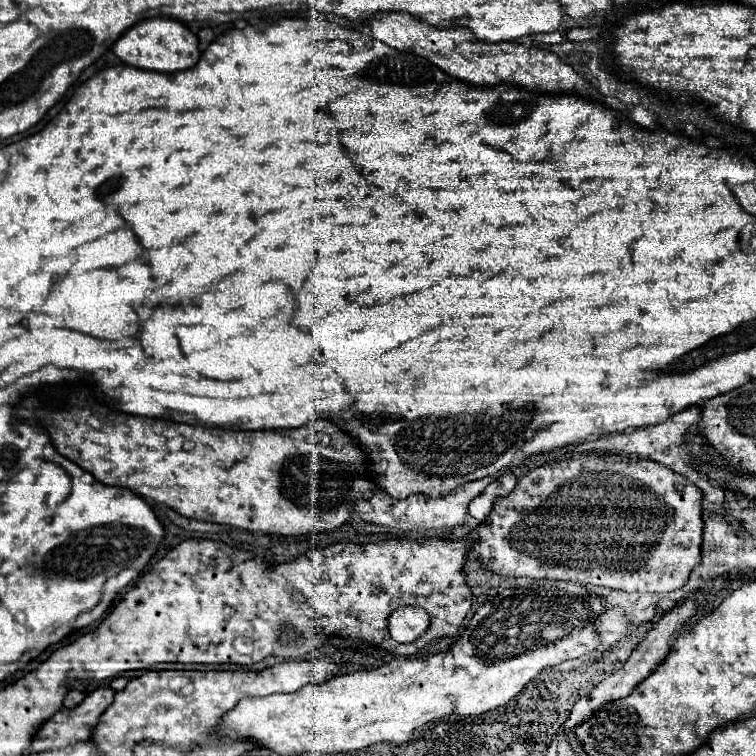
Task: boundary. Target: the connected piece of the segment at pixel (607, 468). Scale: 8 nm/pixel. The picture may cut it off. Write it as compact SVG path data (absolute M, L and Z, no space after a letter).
M583 454L579 458L571 460L561 460L553 464L539 466L525 476L519 478L515 490L507 496L501 498L495 506L493 512L489 514L491 524L479 526L479 558L483 566L495 574L501 576L515 576L515 578L549 578L549 580L571 580L579 584L589 584L589 586L605 586L611 590L623 590L623 592L653 592L653 594L667 594L673 590L679 590L685 586L689 580L691 570L701 562L701 536L703 536L703 520L701 520L701 490L687 480L685 476L669 470L667 466L645 460L645 458L635 458L635 456L625 456L625 454Z

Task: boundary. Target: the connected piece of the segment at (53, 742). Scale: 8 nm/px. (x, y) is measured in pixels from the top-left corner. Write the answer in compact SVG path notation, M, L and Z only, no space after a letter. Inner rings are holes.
M97 688L85 700L67 710L61 708L49 720L45 720L33 736L31 752L47 752L55 748L67 748L77 740L87 740L95 728L99 716L113 702L115 692L111 688Z

